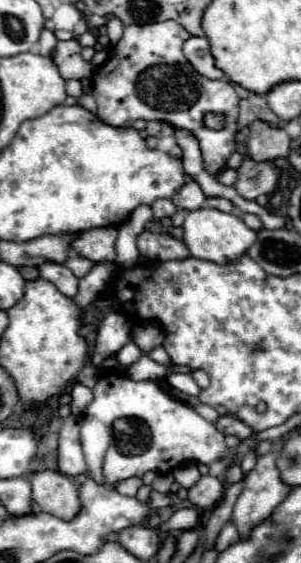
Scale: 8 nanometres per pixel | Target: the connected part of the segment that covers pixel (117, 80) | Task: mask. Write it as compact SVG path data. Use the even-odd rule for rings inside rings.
M176 21L124 27L124 35L114 45L110 59L102 67L98 67L98 71L92 77L92 81L94 81L92 95L98 103L100 121L104 121L112 127L130 127L136 119L144 119L144 121L164 121L164 123L172 125L174 129L184 129L184 131L192 133L198 139L204 169L210 175L216 175L226 165L228 157L236 151L234 139L236 139L236 119L238 119L238 95L228 81L224 81L224 79L212 81L192 69L192 65L186 61L186 57L182 53L182 45L188 37L190 37L190 33ZM206 113L220 115L224 119L224 127L222 129L206 127L204 125Z

